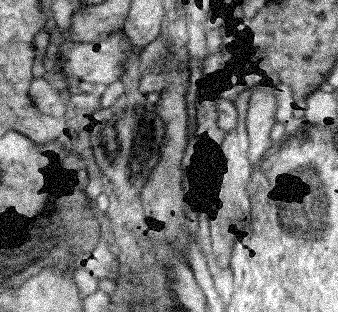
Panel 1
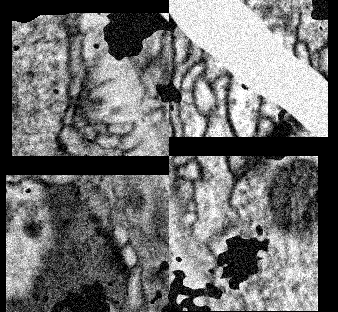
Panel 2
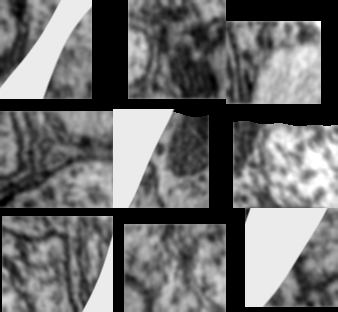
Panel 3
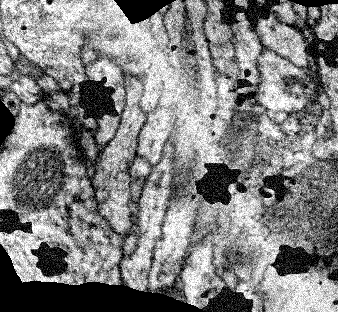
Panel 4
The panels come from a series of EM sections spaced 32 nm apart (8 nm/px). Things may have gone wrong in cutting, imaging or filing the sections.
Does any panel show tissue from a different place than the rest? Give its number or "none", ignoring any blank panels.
3

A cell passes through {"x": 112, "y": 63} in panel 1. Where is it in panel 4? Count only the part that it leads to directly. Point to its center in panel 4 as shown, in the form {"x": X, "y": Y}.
{"x": 287, "y": 89}

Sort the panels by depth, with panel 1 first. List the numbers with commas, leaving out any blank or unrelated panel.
1, 2, 4

